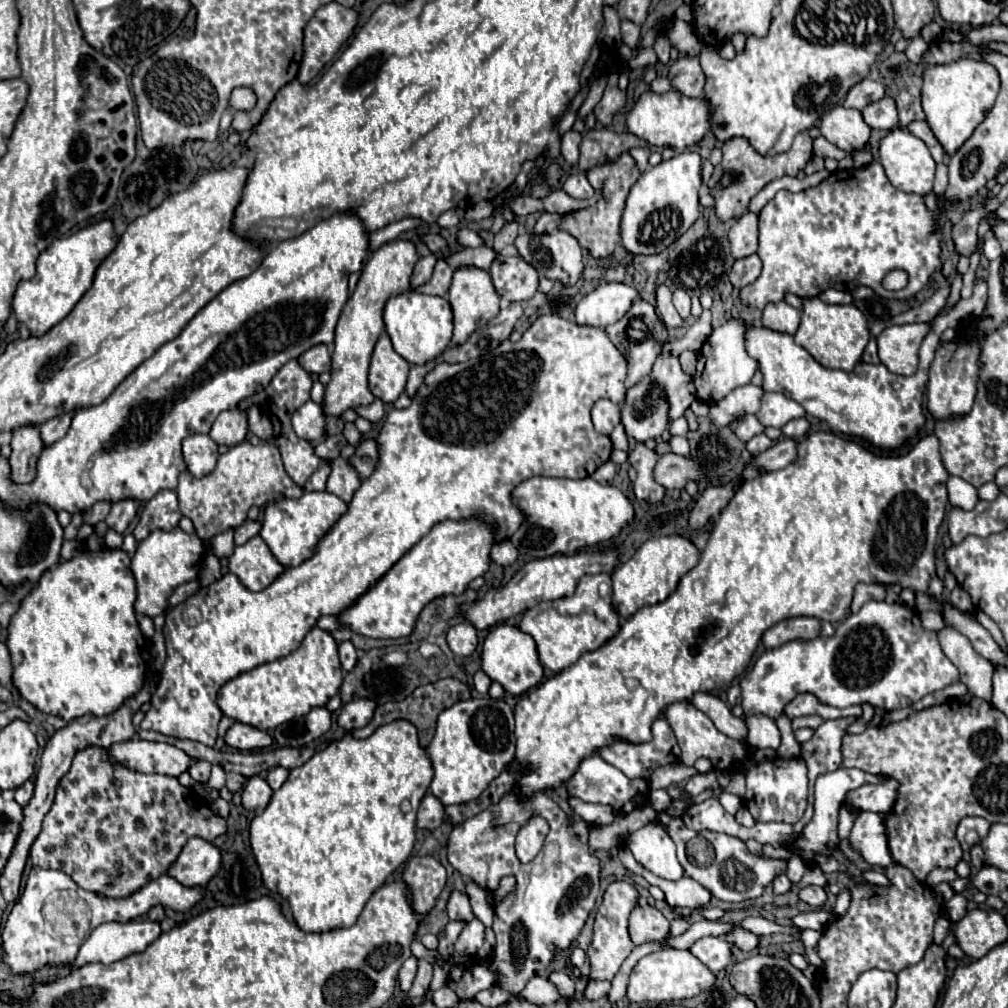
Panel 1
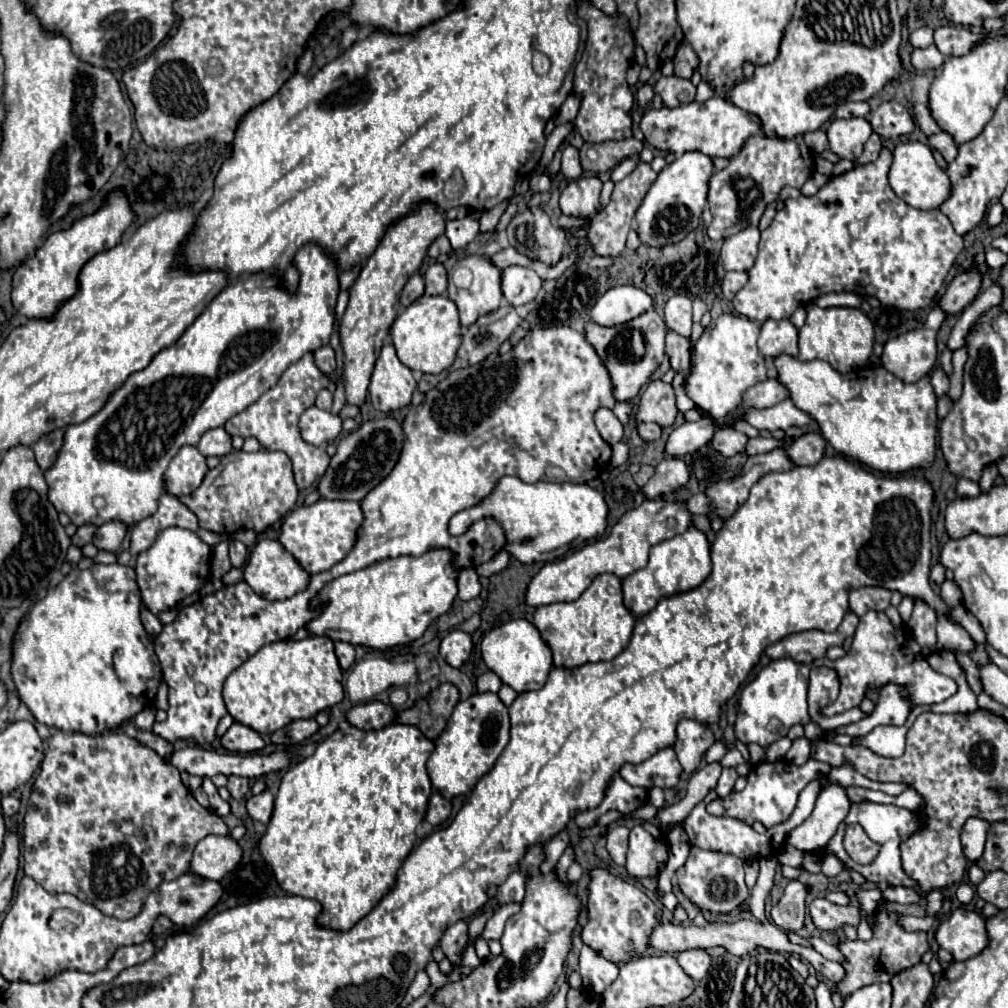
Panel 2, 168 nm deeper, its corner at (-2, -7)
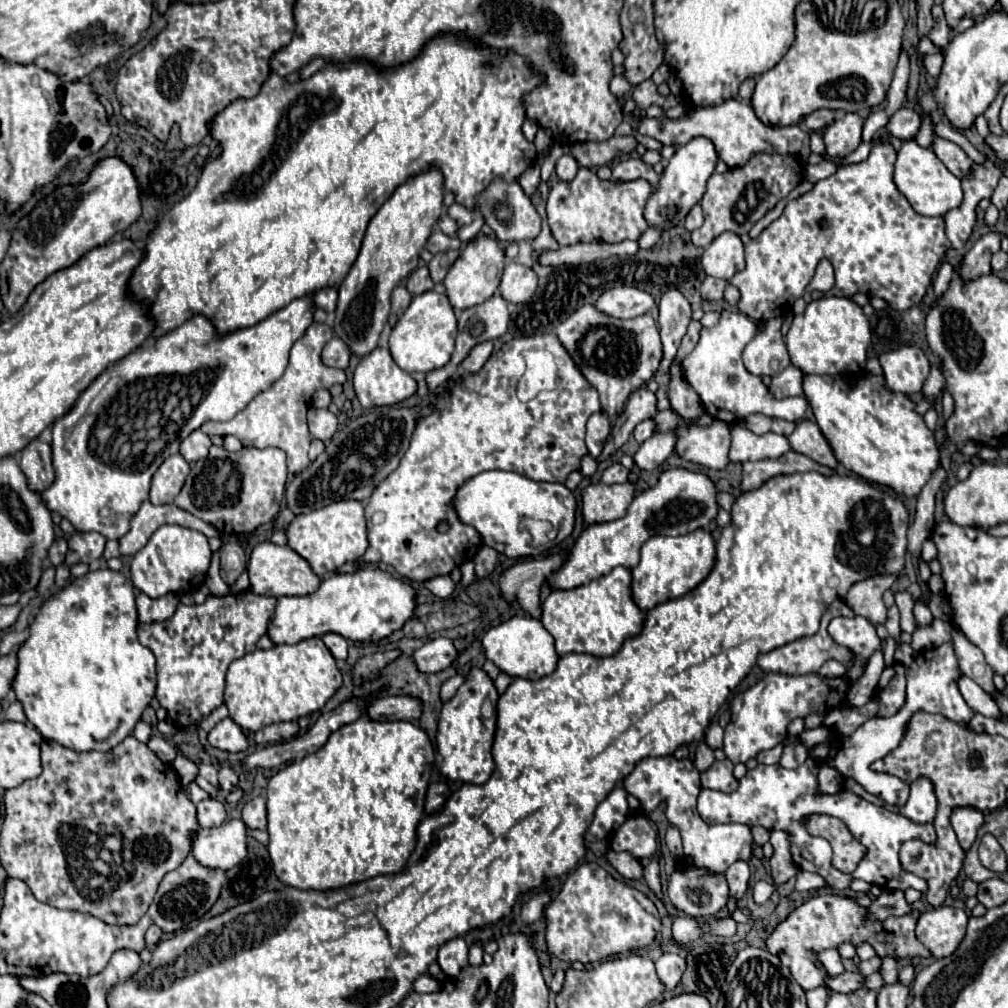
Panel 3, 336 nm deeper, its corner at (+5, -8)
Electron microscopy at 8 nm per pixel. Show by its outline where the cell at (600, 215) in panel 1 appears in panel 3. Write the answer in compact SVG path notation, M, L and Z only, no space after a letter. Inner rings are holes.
M629 157L621 163L617 163L613 167L613 181L615 179L623 179L623 181L631 181L631 179L637 179L637 177L645 177L653 187L659 185L659 175L653 171L651 165L643 163L641 157Z

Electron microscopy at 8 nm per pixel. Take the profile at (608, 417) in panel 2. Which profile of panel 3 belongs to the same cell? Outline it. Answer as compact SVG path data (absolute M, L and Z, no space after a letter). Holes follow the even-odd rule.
M593 413L589 417L587 437L585 437L585 443L587 443L587 449L589 449L591 457L597 457L597 453L601 453L603 443L607 441L609 433L611 433L611 425L609 425L607 415L605 413Z

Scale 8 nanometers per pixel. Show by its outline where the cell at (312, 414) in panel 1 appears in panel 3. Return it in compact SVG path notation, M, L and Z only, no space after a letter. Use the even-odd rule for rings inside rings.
M311 407L309 413L307 413L307 423L309 423L309 431L315 439L321 439L321 441L327 441L333 437L333 433L337 431L337 415L333 415L331 411L327 409L317 409L317 407Z

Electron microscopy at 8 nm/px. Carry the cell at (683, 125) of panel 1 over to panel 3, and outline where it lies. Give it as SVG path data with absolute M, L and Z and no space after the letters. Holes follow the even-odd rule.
M729 99L723 105L717 107L703 107L703 109L691 109L691 113L671 121L671 119L643 119L638 124L638 131L643 135L651 135L659 139L663 145L677 143L685 145L693 137L709 137L715 143L715 149L719 157L729 167L741 167L745 165L753 155L757 153L779 153L779 155L797 155L801 157L803 165L807 163L810 149L810 135L803 131L799 125L789 127L771 127L765 125L753 111L749 103L741 103L737 99Z

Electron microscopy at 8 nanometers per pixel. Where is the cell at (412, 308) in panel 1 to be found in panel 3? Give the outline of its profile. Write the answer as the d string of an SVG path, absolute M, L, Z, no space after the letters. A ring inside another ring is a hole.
M431 289L413 297L411 305L391 331L389 351L403 371L429 373L433 369L441 369L451 359L455 337L457 337L457 319L453 307L445 293L437 293Z

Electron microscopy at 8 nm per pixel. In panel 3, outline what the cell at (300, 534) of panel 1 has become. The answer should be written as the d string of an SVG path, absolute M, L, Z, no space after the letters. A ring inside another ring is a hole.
M347 499L315 509L313 513L295 517L287 527L287 539L289 539L289 547L297 551L301 557L305 557L321 579L331 577L337 573L337 569L343 563L359 559L369 547L363 505L359 501Z

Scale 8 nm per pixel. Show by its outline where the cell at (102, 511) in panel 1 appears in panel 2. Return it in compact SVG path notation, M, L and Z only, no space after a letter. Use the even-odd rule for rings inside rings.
M84 524L84 526L80 526L78 532L72 536L72 544L80 546L80 548L82 548L84 544L88 544L88 542L92 540L96 528L98 528L98 526L94 526L94 524Z

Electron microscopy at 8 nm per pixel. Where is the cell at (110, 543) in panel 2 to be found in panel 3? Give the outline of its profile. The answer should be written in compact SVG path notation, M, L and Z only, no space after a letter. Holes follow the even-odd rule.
M73 533L67 539L69 551L65 555L65 565L73 567L75 563L93 563L101 559L103 549L105 549L105 537L99 533Z

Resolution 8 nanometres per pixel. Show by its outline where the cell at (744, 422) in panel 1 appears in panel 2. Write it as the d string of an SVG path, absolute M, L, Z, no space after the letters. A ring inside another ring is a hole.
M724 428L716 432L716 436L712 438L714 450L718 450L722 456L734 456L734 454L744 452L746 442L748 442L748 436L734 428Z

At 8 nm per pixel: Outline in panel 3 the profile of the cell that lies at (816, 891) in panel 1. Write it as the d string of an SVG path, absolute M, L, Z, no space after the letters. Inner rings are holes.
M817 895L805 901L801 907L791 911L785 921L781 921L773 933L767 937L767 951L777 955L783 965L789 967L793 979L805 989L815 989L825 981L825 967L819 963L817 953L823 949L837 949L841 943L869 943L879 957L893 959L913 959L913 957L930 958L927 951L915 937L915 923L919 911L911 909L911 913L901 917L887 917L885 921L875 921L869 917L869 909L857 903L857 897L847 895Z

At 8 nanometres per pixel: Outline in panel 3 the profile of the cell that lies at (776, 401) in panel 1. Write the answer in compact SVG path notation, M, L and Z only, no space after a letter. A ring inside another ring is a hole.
M723 311L721 319L715 327L701 329L701 339L695 345L695 349L683 359L681 369L685 375L685 381L697 391L705 411L713 419L721 419L725 423L737 423L753 413L763 413L773 419L787 419L787 421L799 421L805 417L807 401L805 397L783 397L777 399L759 377L753 377L743 361L741 353L745 345L757 335L757 325L745 317L741 311Z

